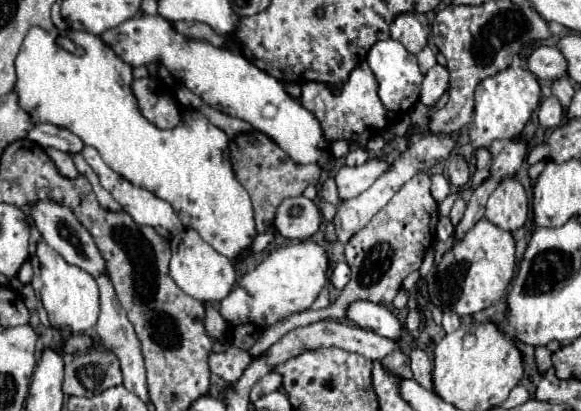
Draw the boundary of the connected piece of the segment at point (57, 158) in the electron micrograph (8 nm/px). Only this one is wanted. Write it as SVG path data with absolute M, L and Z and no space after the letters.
M48 148L46 154L52 158L52 162L56 164L58 172L60 172L62 176L66 176L66 178L76 178L76 176L78 176L78 170L76 170L70 154L60 152L60 150L54 150L54 148Z

